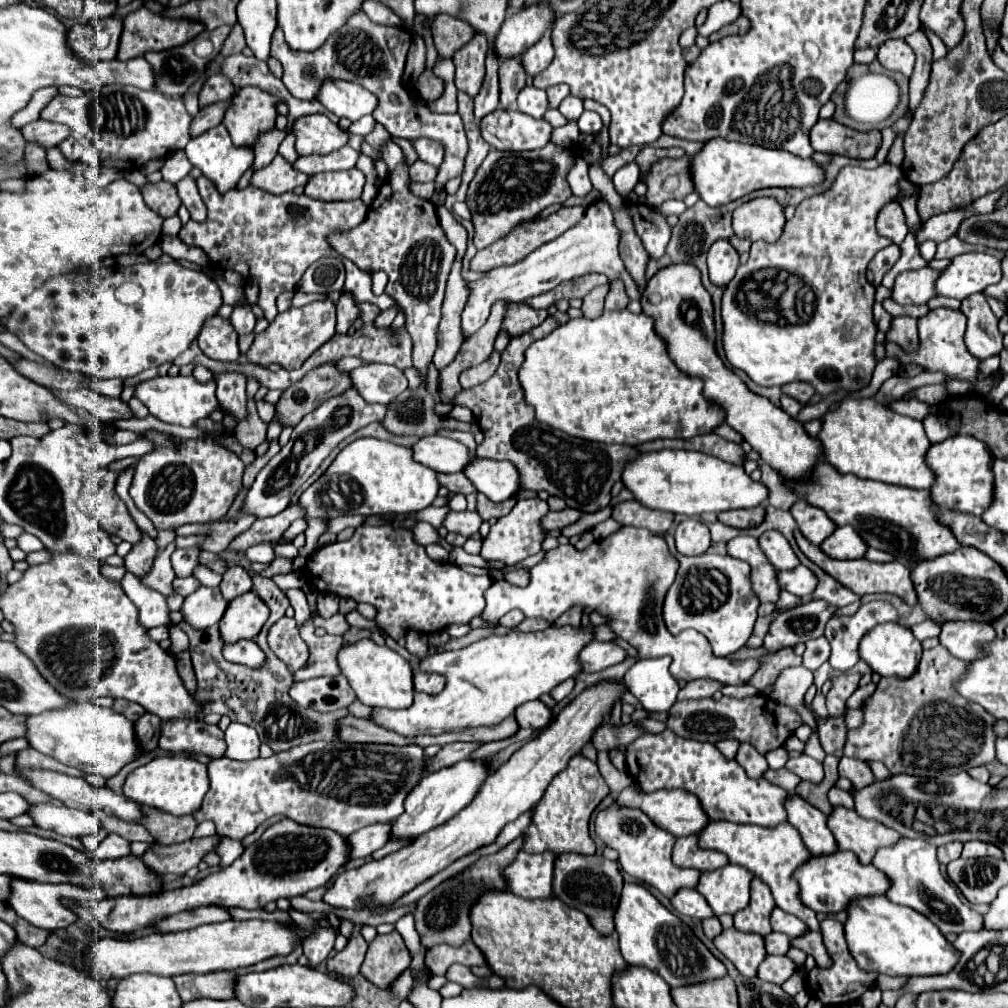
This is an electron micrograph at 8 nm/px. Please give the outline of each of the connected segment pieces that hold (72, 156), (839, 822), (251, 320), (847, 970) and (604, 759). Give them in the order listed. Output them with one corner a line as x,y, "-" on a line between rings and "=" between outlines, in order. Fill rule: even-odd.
67,138
67,140
63,140
63,142
59,144
59,148
61,148
63,156
65,156
67,160
71,160
71,162
79,160
79,158
81,158
81,154
83,154
83,148
77,144
77,140
75,140
75,138
=
843,806
833,808
827,816
827,826
837,840
839,850
851,850
861,864
871,864
873,852
885,844
895,844
901,836
877,820
861,818
855,810
=
249,304
233,306
233,314
229,320
233,320
233,328
237,330
237,334
249,334
255,328
255,314
=
823,920
821,922
821,934
823,934
823,942
825,942
825,948
829,952
829,956
833,958
833,966
831,968
813,968
809,974
807,974
807,988
809,992
821,1000
823,1004
827,1006
845,1006
845,1004
851,1004
851,1002
857,1002
861,998
863,992
867,992
869,988
875,986
877,982
877,972
865,972
865,970
857,970
857,964
853,960
853,956
849,954
849,948
847,948
847,942
845,942
845,932
843,932
843,924
837,922
837,920
=
599,752
599,754
597,754
597,764
599,764
601,776
605,778
605,782
607,782
607,786
611,788
611,794
613,794
613,796
619,794
623,788
627,788
627,786
633,782
633,778
631,778
627,772
621,772
621,770
617,770
617,768
611,764
609,752

